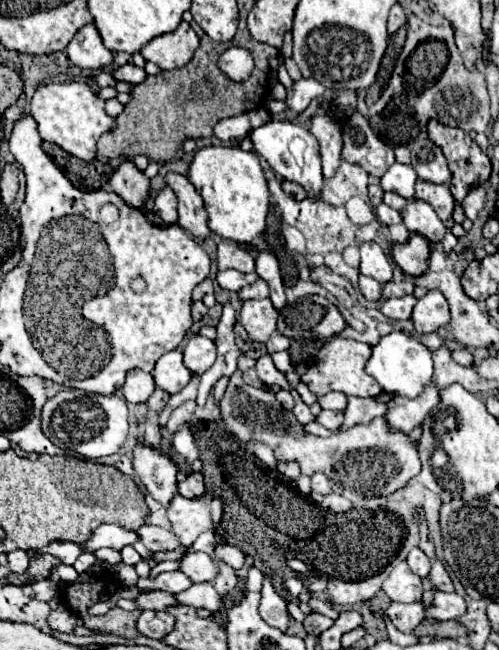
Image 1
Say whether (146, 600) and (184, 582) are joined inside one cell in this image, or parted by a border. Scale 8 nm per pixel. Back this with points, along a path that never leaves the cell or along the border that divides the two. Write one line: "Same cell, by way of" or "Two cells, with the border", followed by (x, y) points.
Two cells, with the border (141, 592), (151, 593), (155, 590), (164, 590), (171, 591), (172, 593), (176, 594)

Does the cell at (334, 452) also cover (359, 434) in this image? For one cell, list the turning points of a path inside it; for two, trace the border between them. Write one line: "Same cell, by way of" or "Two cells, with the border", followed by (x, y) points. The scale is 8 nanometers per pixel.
Same cell, by way of (345, 443)

